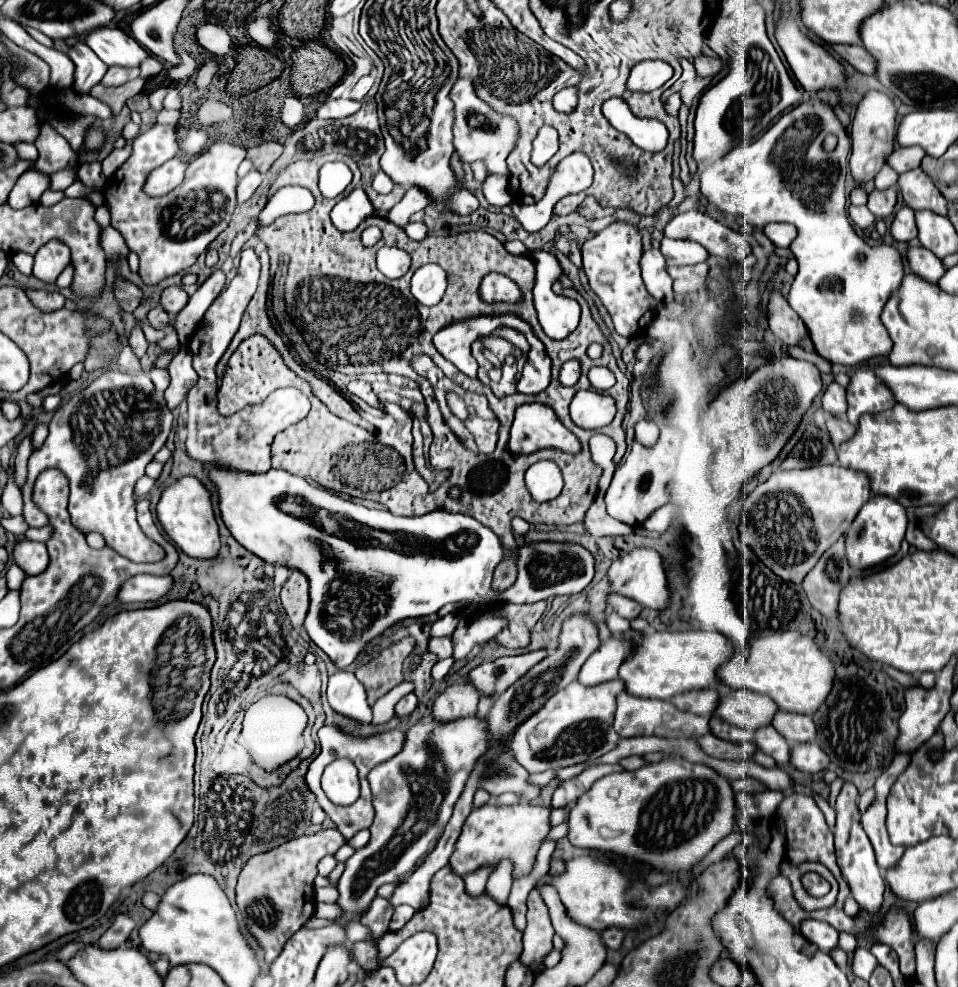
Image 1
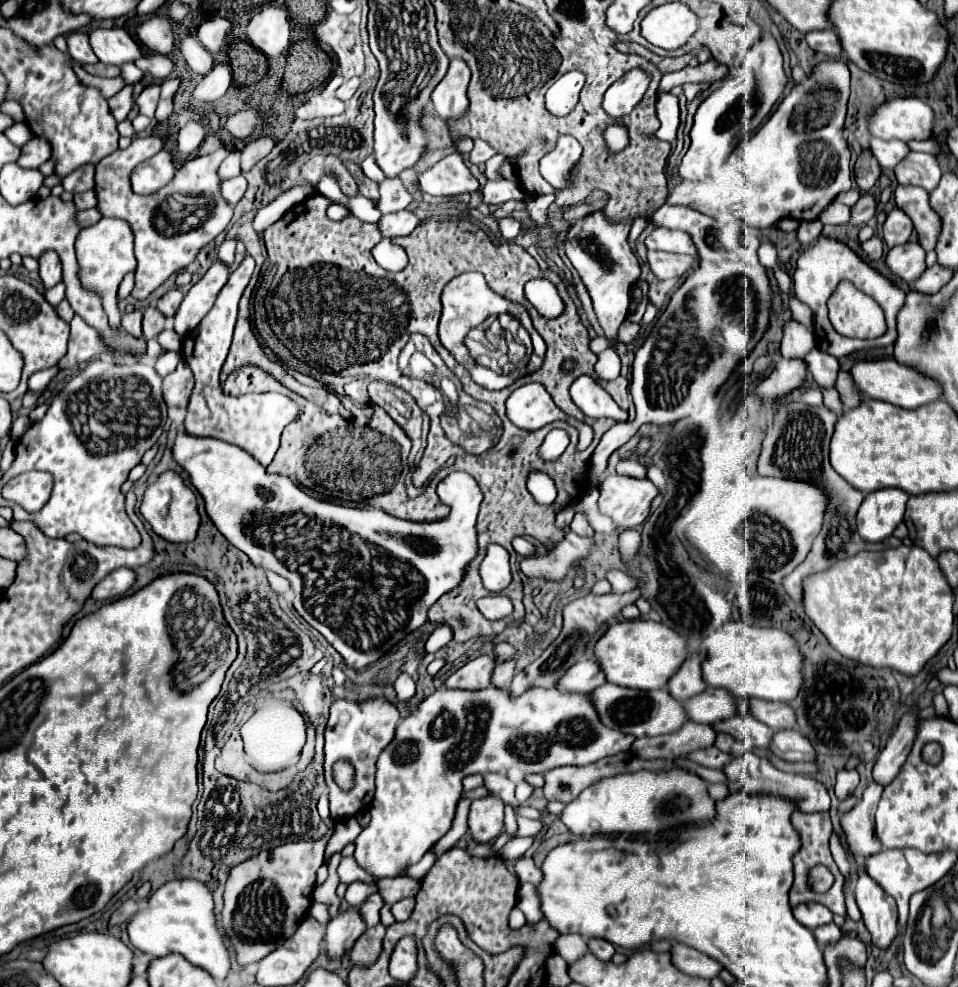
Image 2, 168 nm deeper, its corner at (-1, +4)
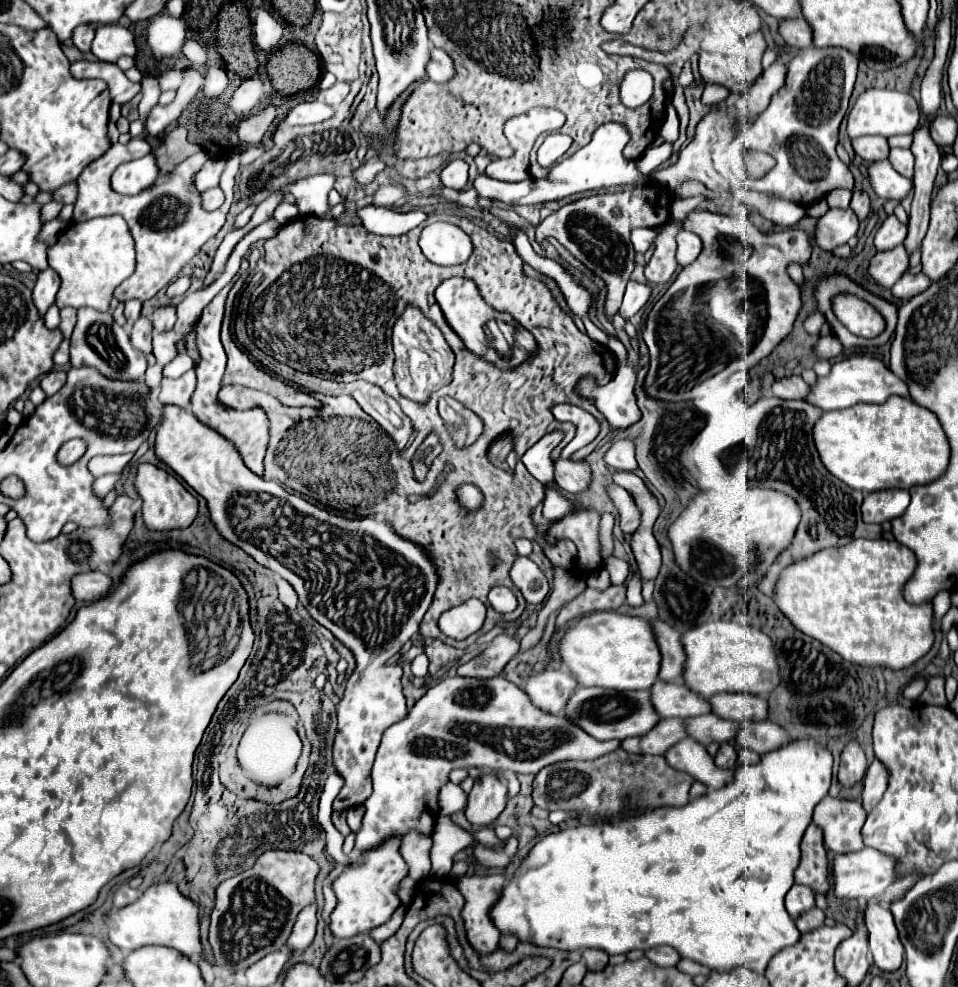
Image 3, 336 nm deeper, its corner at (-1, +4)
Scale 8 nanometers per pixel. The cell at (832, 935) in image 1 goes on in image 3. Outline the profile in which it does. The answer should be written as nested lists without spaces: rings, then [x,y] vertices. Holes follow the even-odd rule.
[[[795,884],[787,892],[787,896],[785,896],[785,908],[787,908],[787,912],[789,912],[789,916],[793,920],[797,920],[801,914],[813,910],[815,908],[815,894],[813,894],[813,890],[807,888],[807,886]]]

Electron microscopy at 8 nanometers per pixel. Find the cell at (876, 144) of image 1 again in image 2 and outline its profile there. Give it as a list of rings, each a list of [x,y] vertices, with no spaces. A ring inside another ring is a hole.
[[[863,150],[855,164],[855,182],[857,182],[859,190],[861,192],[869,190],[879,180],[879,174],[881,172],[879,172],[877,160],[873,160],[873,154],[869,150]]]

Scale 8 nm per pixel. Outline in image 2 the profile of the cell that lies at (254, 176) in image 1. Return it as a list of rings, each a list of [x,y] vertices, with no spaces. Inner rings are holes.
[[[235,176],[235,178],[221,182],[221,196],[231,206],[235,206],[243,198],[243,192],[245,192],[245,178],[243,176]]]

